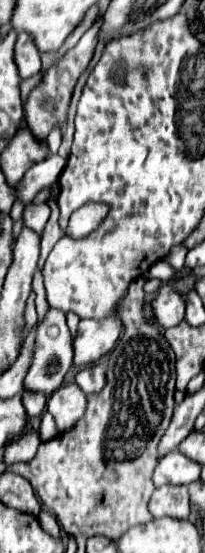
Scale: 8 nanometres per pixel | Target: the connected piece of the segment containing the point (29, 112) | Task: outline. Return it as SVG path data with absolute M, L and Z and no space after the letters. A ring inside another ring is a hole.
M102 19L98 23L94 23L86 33L84 37L78 41L78 45L74 49L70 49L64 59L60 59L60 63L56 63L56 67L52 67L50 71L44 73L44 79L40 83L40 87L36 87L32 91L32 95L28 97L28 101L24 103L24 113L26 113L26 121L28 121L28 127L32 129L32 133L38 137L38 139L46 139L50 129L54 125L64 125L66 121L66 111L68 111L68 103L70 103L70 97L72 97L72 91L74 91L74 85L78 81L78 77L82 75L82 71L88 67L92 55L94 55L94 47L96 47L96 37L98 37L98 31L100 31L100 25L102 25Z

